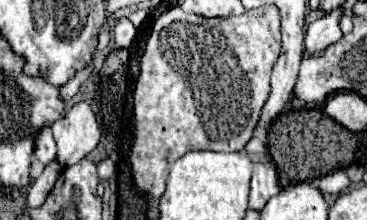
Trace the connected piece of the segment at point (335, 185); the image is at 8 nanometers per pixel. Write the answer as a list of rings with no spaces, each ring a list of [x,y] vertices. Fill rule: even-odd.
[[[336,170],[332,174],[326,174],[322,178],[314,180],[314,186],[322,192],[322,194],[338,194],[342,190],[346,190],[350,186],[350,180],[346,176],[344,170]]]

